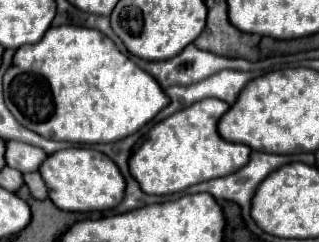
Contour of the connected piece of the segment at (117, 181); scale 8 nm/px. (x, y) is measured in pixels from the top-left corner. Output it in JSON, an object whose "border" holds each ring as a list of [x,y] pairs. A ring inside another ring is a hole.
{"border":[[[61,149],[47,159],[39,167],[41,179],[49,187],[49,199],[63,211],[107,211],[115,209],[125,193],[125,179],[121,177],[117,165],[95,149]]]}

